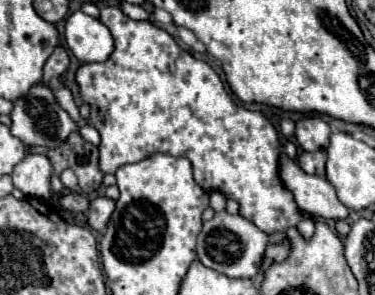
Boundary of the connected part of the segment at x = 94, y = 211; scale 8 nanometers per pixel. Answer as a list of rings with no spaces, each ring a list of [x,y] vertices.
[[[97,197],[95,201],[91,201],[91,207],[87,211],[87,219],[89,219],[89,225],[95,229],[95,231],[103,231],[109,223],[109,217],[111,213],[115,211],[115,201],[109,199],[109,197]]]

